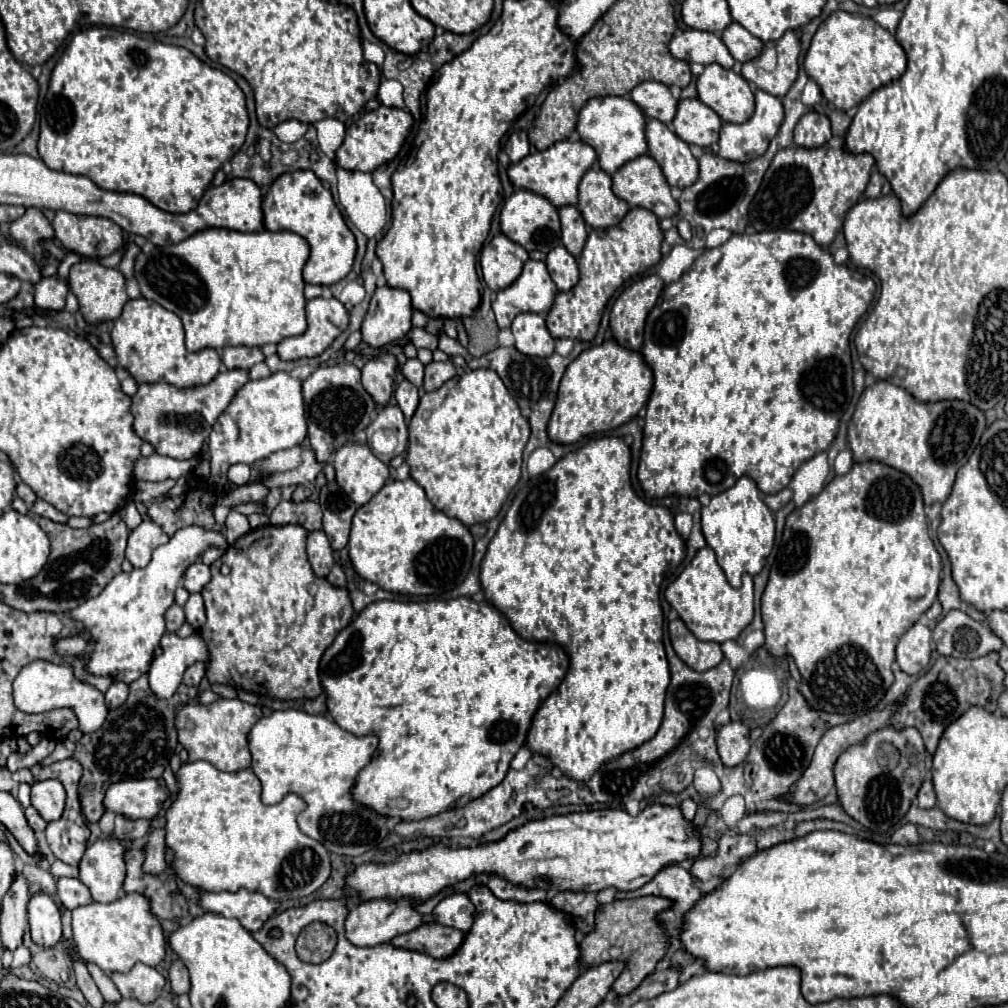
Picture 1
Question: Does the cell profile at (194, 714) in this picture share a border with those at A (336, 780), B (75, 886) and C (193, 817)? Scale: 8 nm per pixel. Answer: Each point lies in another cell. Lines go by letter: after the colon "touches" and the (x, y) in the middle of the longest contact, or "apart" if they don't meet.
A: touches (248, 741)
B: apart
C: touches (217, 767)

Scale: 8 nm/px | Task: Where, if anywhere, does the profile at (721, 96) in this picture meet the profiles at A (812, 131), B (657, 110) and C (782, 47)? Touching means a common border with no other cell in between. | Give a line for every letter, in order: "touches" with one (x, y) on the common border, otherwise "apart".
A: apart
B: apart
C: touches (747, 81)

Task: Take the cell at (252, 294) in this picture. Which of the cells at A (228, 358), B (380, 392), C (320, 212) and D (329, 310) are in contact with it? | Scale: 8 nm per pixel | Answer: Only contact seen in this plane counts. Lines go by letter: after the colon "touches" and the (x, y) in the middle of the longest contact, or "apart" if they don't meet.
A: touches (240, 345)
B: apart
C: touches (304, 239)
D: touches (301, 333)

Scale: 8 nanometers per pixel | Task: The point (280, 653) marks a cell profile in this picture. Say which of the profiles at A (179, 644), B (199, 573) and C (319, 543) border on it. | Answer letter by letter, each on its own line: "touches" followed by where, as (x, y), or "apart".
A: touches (205, 644)
B: touches (209, 579)
C: touches (309, 561)

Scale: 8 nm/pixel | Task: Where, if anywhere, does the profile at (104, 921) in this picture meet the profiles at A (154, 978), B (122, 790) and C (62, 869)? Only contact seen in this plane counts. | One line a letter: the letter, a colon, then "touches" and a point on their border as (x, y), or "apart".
A: touches (134, 965)
B: apart
C: apart

